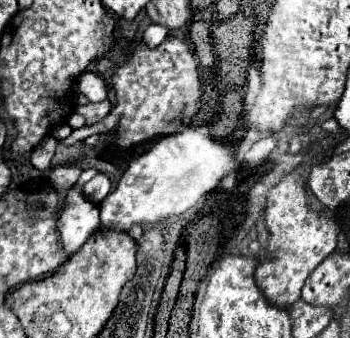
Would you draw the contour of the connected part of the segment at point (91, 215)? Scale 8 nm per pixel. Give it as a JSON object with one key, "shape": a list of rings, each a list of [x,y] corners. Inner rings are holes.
{"shape":[[[90,167],[82,171],[78,183],[66,193],[66,207],[58,219],[58,231],[60,231],[60,241],[64,249],[72,255],[86,243],[86,239],[98,229],[100,225],[100,209],[98,203],[92,203],[84,197],[82,185],[98,175],[98,169]]]}

